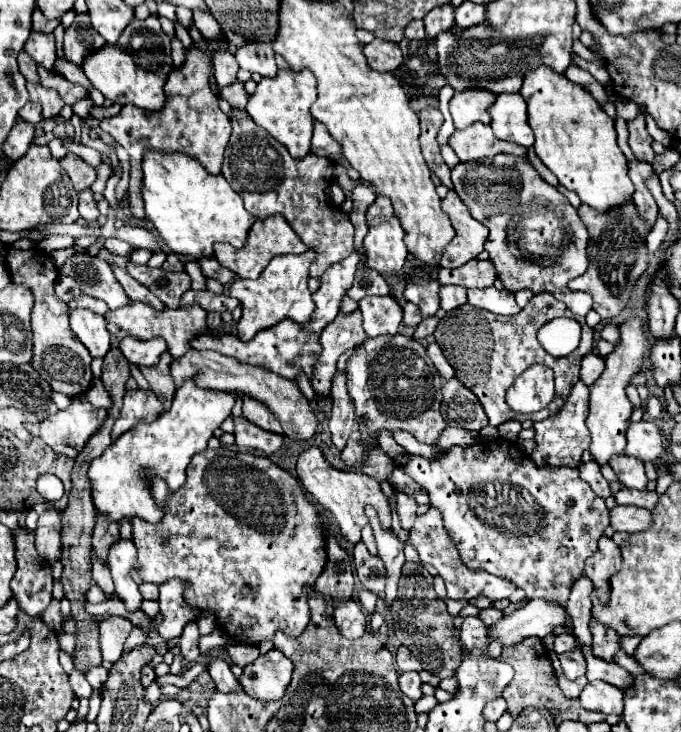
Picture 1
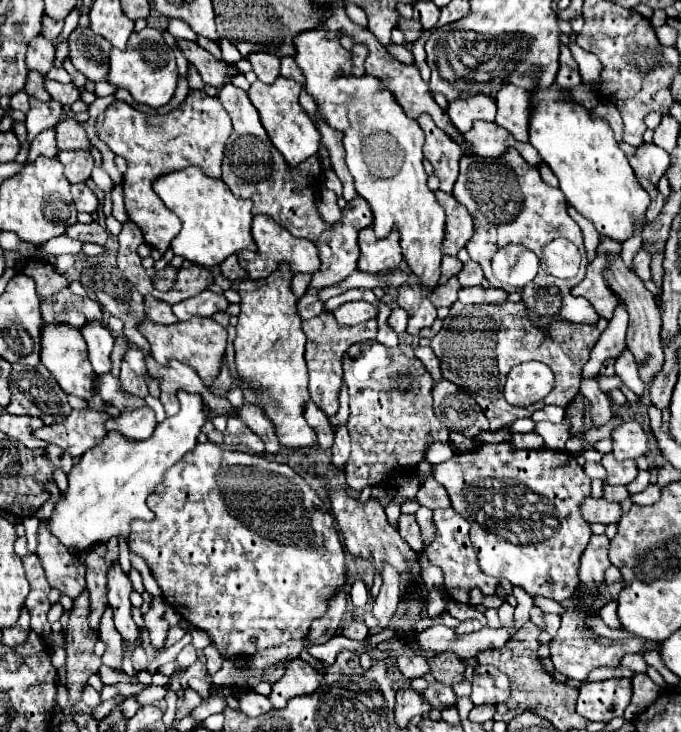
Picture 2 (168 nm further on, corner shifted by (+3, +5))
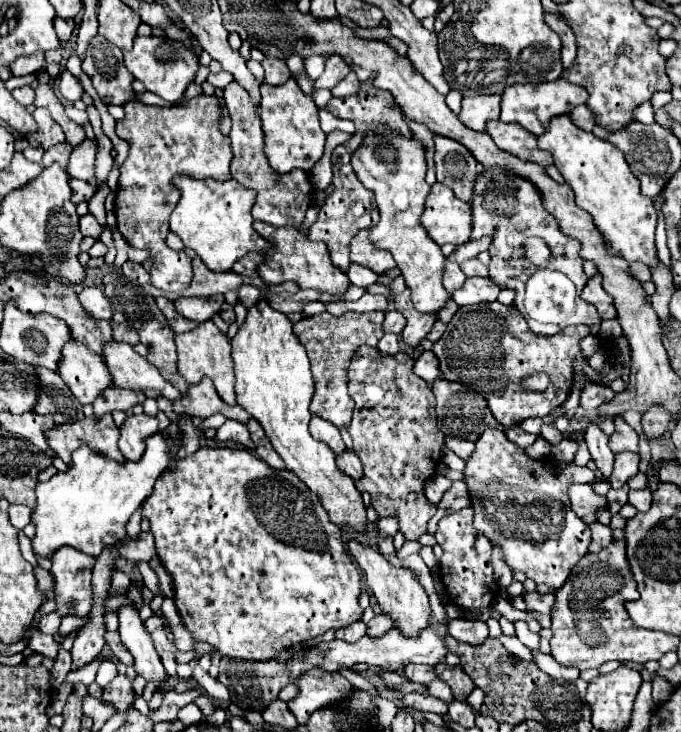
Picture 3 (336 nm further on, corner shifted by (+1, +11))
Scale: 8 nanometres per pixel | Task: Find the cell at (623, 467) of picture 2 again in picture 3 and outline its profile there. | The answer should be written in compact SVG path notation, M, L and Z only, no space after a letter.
M619 452L615 454L615 466L613 466L613 474L609 482L613 488L621 488L637 472L639 472L639 454Z

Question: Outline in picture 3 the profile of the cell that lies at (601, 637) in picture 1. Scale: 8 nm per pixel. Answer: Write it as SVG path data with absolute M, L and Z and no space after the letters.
M599 522L591 524L591 544L589 544L589 552L597 554L603 548L607 548L607 544L611 544L611 542L613 542L613 536L611 536L611 528L609 526L603 526Z

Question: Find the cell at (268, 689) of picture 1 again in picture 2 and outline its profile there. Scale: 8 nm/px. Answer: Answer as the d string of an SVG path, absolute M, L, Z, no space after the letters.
M295 658L291 662L285 664L285 674L283 678L273 684L273 690L271 690L271 704L275 708L285 708L289 698L293 696L301 696L301 694L313 694L313 690L319 688L321 684L321 678L323 674L319 674L317 670L313 670L307 662Z

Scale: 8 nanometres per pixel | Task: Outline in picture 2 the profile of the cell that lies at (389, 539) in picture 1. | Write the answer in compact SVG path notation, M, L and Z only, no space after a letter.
M385 566L383 568L383 586L381 592L377 596L377 600L373 602L373 616L379 620L379 628L387 628L389 620L393 618L397 604L399 604L399 592L401 592L401 580L399 574L395 572L393 566Z

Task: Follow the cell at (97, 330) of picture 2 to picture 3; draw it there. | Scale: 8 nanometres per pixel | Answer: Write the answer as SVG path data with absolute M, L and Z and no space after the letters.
M111 340L103 344L103 360L113 376L113 382L121 388L143 390L147 396L157 398L159 394L175 400L181 396L145 358L141 358L133 346Z

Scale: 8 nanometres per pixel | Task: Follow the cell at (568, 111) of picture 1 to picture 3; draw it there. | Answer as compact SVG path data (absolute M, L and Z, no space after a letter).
M571 114L553 116L549 128L537 140L541 150L549 150L553 154L555 166L565 178L565 182L573 188L577 204L593 216L595 226L609 240L613 252L621 252L623 258L629 262L643 262L647 266L655 266L657 212L653 208L653 200L641 196L639 180L629 170L623 152L609 140L597 138L593 132L581 130L571 120Z

